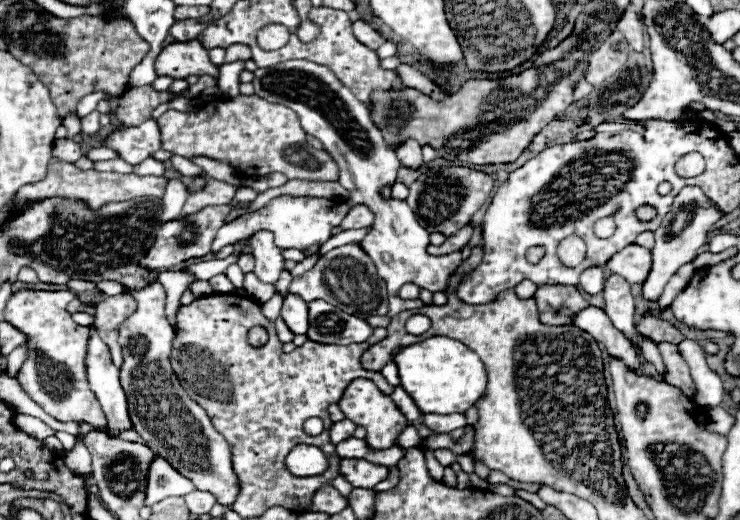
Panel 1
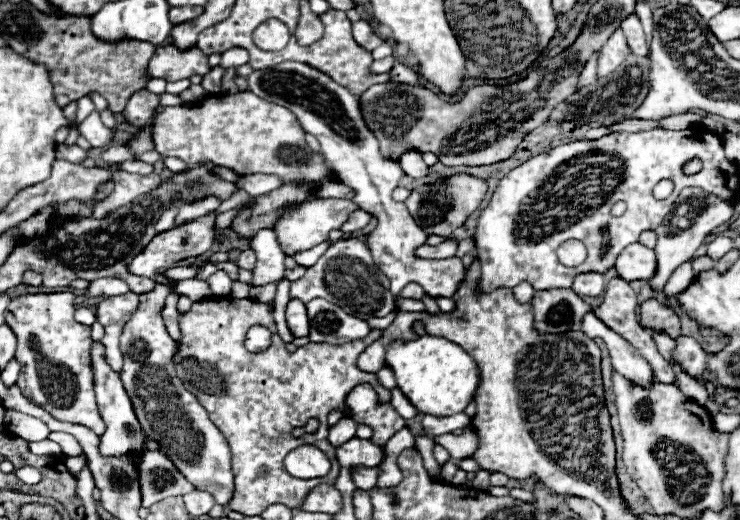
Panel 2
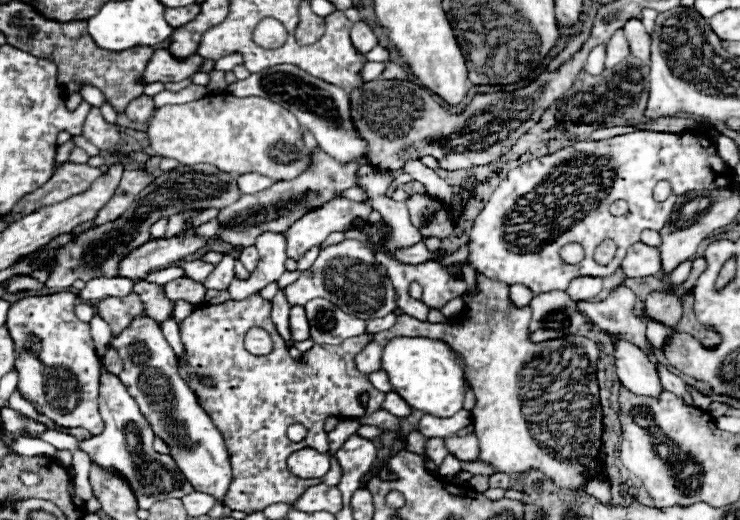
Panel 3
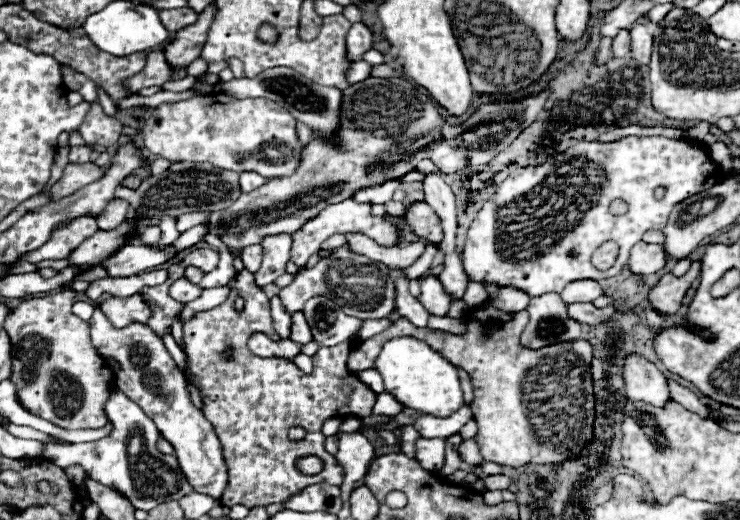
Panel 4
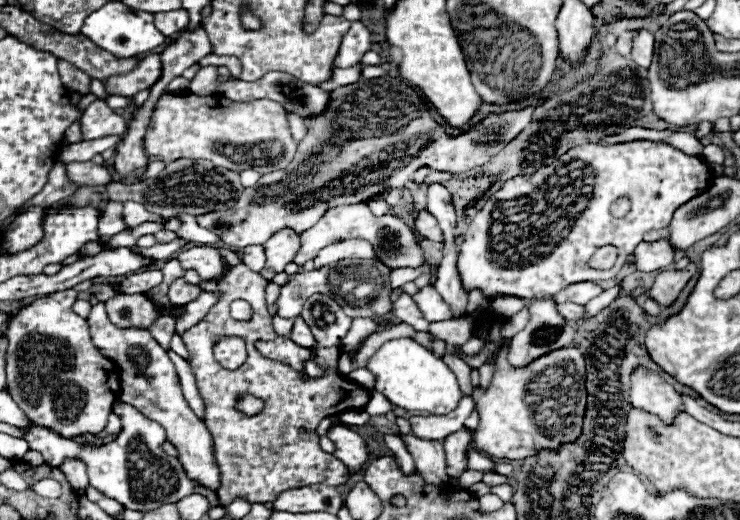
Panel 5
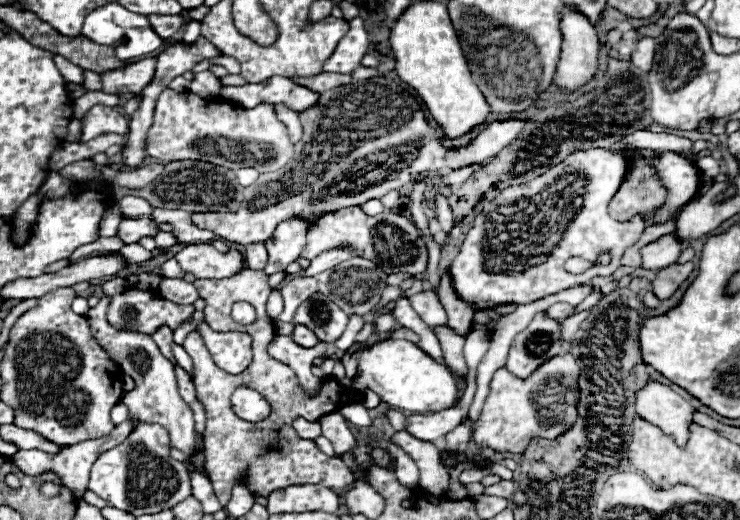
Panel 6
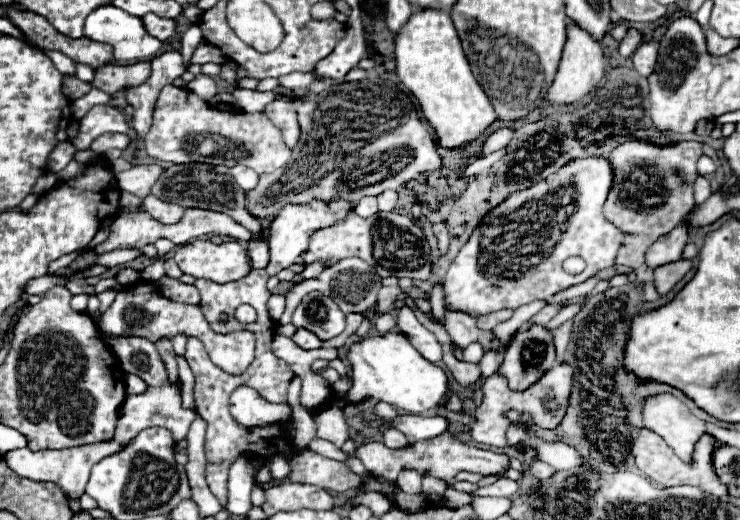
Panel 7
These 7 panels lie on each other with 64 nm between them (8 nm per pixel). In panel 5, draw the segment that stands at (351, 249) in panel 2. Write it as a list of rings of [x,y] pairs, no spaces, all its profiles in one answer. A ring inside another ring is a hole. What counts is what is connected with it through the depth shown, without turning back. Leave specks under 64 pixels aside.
[[[348,258],[338,260],[336,264],[322,266],[320,270],[312,272],[298,272],[290,278],[288,284],[282,286],[278,296],[278,314],[282,318],[296,318],[302,312],[304,302],[312,294],[326,294],[336,304],[342,306],[342,310],[352,318],[374,318],[380,320],[392,310],[392,286],[390,286],[390,268],[376,260],[364,260],[364,258]]]

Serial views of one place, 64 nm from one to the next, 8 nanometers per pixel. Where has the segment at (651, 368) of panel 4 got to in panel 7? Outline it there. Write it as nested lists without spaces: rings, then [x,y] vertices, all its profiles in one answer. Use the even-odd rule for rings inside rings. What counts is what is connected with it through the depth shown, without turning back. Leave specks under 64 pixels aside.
[[[658,394],[650,396],[642,404],[642,420],[646,428],[652,428],[656,434],[664,436],[678,456],[690,460],[694,442],[700,438],[700,432],[706,432],[704,422],[698,420],[676,396]]]

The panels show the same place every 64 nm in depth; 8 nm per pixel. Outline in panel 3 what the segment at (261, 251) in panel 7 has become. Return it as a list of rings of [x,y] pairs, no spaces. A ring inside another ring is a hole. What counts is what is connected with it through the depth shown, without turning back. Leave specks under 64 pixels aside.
[[[248,246],[248,248],[244,248],[244,250],[240,252],[238,260],[244,264],[244,268],[246,268],[248,272],[252,272],[252,270],[256,268],[256,264],[258,264],[258,250],[256,250],[254,246]]]

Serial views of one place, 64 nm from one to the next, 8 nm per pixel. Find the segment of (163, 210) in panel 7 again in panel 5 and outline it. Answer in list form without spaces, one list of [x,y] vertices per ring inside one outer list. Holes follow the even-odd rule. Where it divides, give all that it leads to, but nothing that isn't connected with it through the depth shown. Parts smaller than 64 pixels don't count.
[[[178,214],[178,216],[182,220],[182,228],[178,230],[178,238],[186,238],[192,244],[208,244],[208,246],[220,244],[220,238],[214,232],[198,226],[194,216],[190,216],[190,214]]]

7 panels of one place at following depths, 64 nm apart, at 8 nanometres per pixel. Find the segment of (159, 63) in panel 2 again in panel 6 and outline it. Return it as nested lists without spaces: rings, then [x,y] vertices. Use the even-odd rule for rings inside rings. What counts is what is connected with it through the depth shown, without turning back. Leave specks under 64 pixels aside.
[[[144,58],[120,72],[106,72],[102,78],[102,90],[106,94],[138,94],[150,84],[156,72],[156,58]]]

